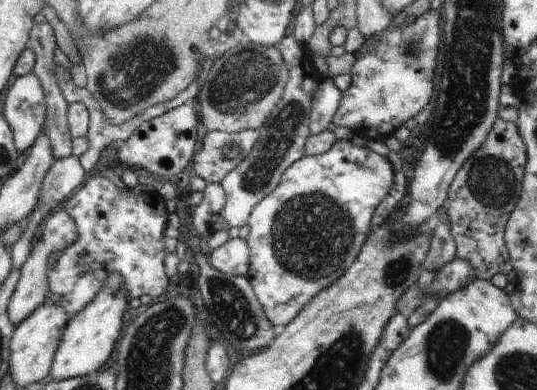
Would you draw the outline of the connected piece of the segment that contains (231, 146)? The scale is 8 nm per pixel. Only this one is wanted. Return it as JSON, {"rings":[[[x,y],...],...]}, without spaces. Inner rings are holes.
{"rings":[[[253,129],[237,133],[209,131],[203,137],[201,149],[193,156],[193,175],[202,177],[208,184],[220,184],[253,151],[257,139],[259,131]]]}

